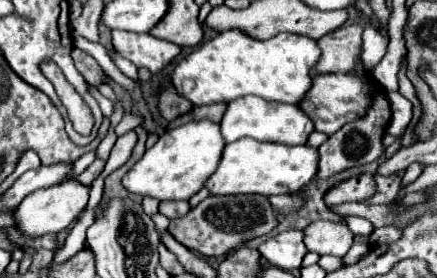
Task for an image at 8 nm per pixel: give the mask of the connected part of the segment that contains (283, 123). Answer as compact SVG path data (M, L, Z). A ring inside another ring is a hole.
M242 96L242 98L232 100L220 122L220 134L222 134L224 142L234 142L238 138L250 136L260 142L280 142L286 146L306 144L306 140L308 140L308 144L312 148L318 148L328 136L322 132L312 132L312 130L314 130L312 120L298 106L268 102L258 96ZM308 134L310 134L310 138L308 138Z

